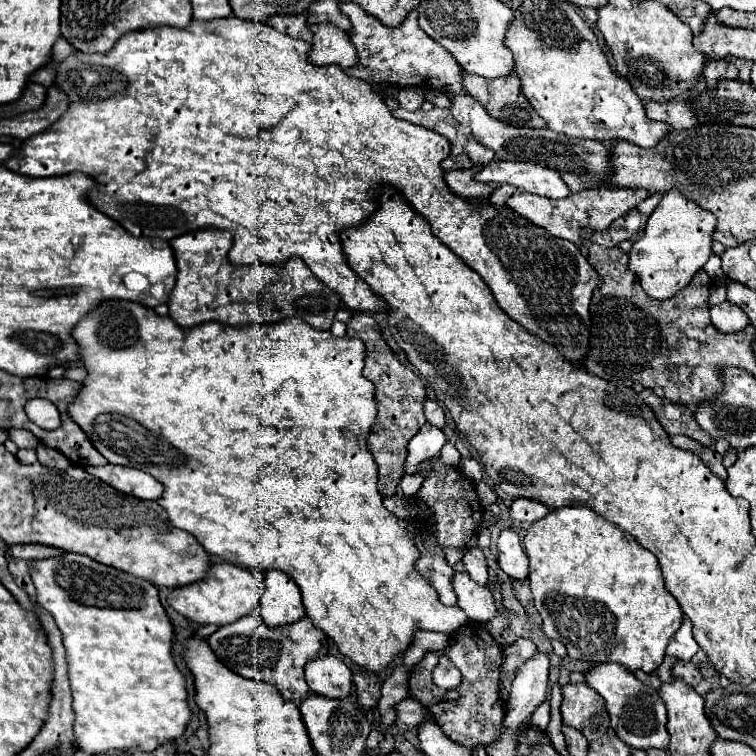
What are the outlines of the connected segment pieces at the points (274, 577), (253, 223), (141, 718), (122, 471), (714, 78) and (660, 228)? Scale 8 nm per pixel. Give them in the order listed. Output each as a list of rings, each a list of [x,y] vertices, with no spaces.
[[[266,570],[258,610],[268,626],[284,626],[304,618],[300,588],[284,572]]]
[[[236,16],[222,18],[222,20],[192,20],[192,22],[190,22],[186,28],[182,28],[182,30],[180,30],[180,28],[170,28],[170,26],[158,26],[158,28],[144,28],[144,30],[138,30],[138,32],[128,32],[128,34],[124,34],[122,38],[118,38],[118,42],[114,44],[114,50],[110,50],[110,52],[106,52],[106,54],[82,54],[82,52],[74,50],[72,54],[68,54],[68,56],[58,64],[58,68],[56,68],[58,76],[52,80],[52,84],[56,84],[58,90],[64,92],[64,94],[68,96],[68,110],[66,110],[66,112],[60,116],[60,120],[56,120],[50,128],[46,128],[44,132],[40,132],[40,134],[36,134],[36,136],[30,136],[26,142],[22,142],[22,148],[20,148],[12,158],[8,158],[8,160],[4,162],[4,166],[6,166],[6,168],[12,168],[12,170],[18,172],[18,174],[32,176],[32,178],[50,178],[50,176],[64,176],[64,174],[72,174],[72,172],[84,172],[86,176],[90,176],[90,178],[98,184],[98,190],[90,190],[90,194],[88,194],[90,204],[92,204],[94,208],[98,208],[98,212],[110,216],[114,222],[122,224],[132,236],[172,240],[172,238],[176,238],[176,236],[182,236],[186,230],[200,230],[200,228],[210,228],[210,226],[214,226],[214,228],[224,228],[224,230],[232,230],[232,232],[234,232],[234,246],[232,246],[232,250],[228,252],[228,258],[230,258],[230,262],[236,264],[236,266],[240,266],[240,264],[258,264],[258,262],[262,262],[262,264],[284,264],[292,254],[296,254],[296,256],[300,256],[300,258],[306,262],[306,266],[314,272],[314,276],[316,276],[320,282],[324,282],[328,288],[332,288],[334,292],[338,292],[338,294],[342,296],[342,302],[344,302],[350,310],[372,310],[372,312],[384,312],[384,310],[386,310],[386,304],[384,304],[384,300],[380,300],[380,296],[376,296],[376,294],[370,290],[370,286],[364,284],[362,278],[358,278],[358,276],[350,270],[350,266],[346,264],[346,258],[344,258],[344,254],[342,254],[342,244],[340,244],[338,232],[344,230],[344,228],[350,228],[350,226],[358,226],[362,220],[366,220],[366,218],[374,212],[374,208],[376,208],[376,204],[374,204],[374,202],[376,202],[376,188],[380,188],[382,184],[388,184],[388,186],[396,188],[396,190],[410,202],[410,206],[412,206],[418,214],[422,214],[422,216],[428,220],[428,224],[432,226],[434,236],[438,236],[438,238],[440,238],[440,240],[442,240],[456,256],[460,256],[472,270],[476,270],[476,272],[482,276],[482,280],[484,280],[484,282],[488,284],[488,288],[492,290],[492,294],[494,294],[498,306],[500,306],[504,312],[508,312],[508,316],[510,316],[512,320],[516,320],[520,326],[524,326],[530,334],[534,334],[534,336],[542,338],[544,342],[548,342],[550,346],[554,346],[566,360],[570,360],[572,364],[578,364],[578,360],[588,352],[588,340],[590,340],[590,314],[588,314],[588,306],[590,306],[590,296],[592,296],[594,288],[598,288],[598,284],[600,284],[600,276],[594,272],[594,268],[588,264],[588,260],[580,254],[580,248],[576,248],[576,246],[574,246],[572,242],[568,242],[568,240],[556,238],[556,236],[552,236],[550,232],[546,232],[546,230],[542,230],[542,228],[530,224],[528,220],[524,220],[522,216],[514,214],[514,212],[512,212],[510,208],[506,208],[506,206],[502,206],[502,210],[494,208],[492,204],[486,204],[486,206],[480,208],[480,206],[474,206],[474,204],[470,204],[470,202],[458,198],[456,194],[452,194],[450,188],[448,188],[446,182],[444,182],[444,172],[442,172],[442,168],[440,168],[440,162],[448,156],[448,150],[446,150],[446,148],[450,148],[450,142],[448,142],[444,136],[438,136],[436,132],[430,132],[428,128],[414,126],[414,124],[410,124],[410,122],[404,122],[404,120],[394,118],[394,116],[390,114],[388,106],[384,104],[384,98],[382,98],[378,92],[374,92],[374,90],[370,88],[370,84],[366,84],[364,80],[358,80],[358,78],[352,78],[352,76],[348,76],[348,74],[344,74],[344,70],[342,70],[340,66],[316,66],[316,64],[310,64],[308,58],[306,58],[306,52],[308,52],[308,50],[310,50],[310,44],[304,42],[304,40],[290,38],[290,36],[286,36],[286,34],[274,30],[274,28],[268,26],[268,24],[258,24],[258,22],[254,22],[254,20],[242,20],[242,18],[236,18]]]
[[[64,552],[62,556],[32,560],[30,578],[36,588],[36,604],[54,618],[62,632],[68,680],[72,688],[72,708],[76,714],[74,736],[86,754],[100,754],[112,748],[138,748],[152,752],[168,740],[182,736],[190,722],[186,702],[186,680],[172,660],[172,624],[160,604],[158,590],[150,582],[128,572],[104,566],[82,554]]]
[[[106,464],[102,468],[90,466],[86,468],[86,472],[90,472],[92,476],[100,478],[102,482],[106,482],[108,486],[130,494],[130,496],[138,496],[140,500],[156,500],[162,494],[162,484],[152,478],[150,474],[136,470],[136,468],[128,468],[128,466],[114,466],[114,464]]]
[[[710,60],[710,62],[706,64],[704,72],[702,72],[702,76],[704,76],[704,80],[706,80],[706,88],[708,88],[708,90],[716,88],[716,82],[718,82],[720,78],[734,80],[734,78],[736,78],[736,74],[738,74],[738,70],[736,70],[732,64],[728,64],[726,60]]]
[[[676,188],[664,194],[656,210],[646,222],[644,236],[632,244],[628,268],[638,278],[642,290],[650,298],[666,300],[682,290],[692,276],[708,262],[712,254],[712,232],[716,218],[702,206],[686,200]]]

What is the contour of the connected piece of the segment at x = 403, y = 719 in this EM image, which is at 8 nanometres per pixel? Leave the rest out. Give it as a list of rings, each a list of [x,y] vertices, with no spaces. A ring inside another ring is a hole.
[[[412,696],[404,698],[394,708],[396,708],[396,726],[402,732],[406,732],[406,730],[416,732],[416,726],[428,716],[426,708],[416,698],[412,698]]]

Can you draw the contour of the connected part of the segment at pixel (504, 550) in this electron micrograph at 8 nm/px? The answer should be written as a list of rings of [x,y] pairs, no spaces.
[[[502,528],[502,534],[498,538],[498,566],[504,574],[518,582],[524,582],[530,574],[528,556],[522,548],[520,536],[510,528]]]

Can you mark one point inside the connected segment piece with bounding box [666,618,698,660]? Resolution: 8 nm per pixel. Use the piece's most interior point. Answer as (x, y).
(683, 646)

